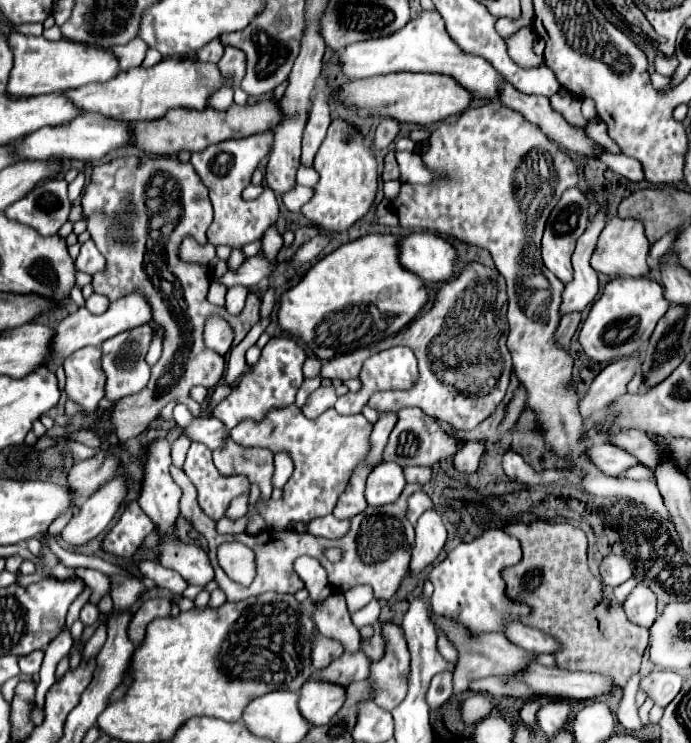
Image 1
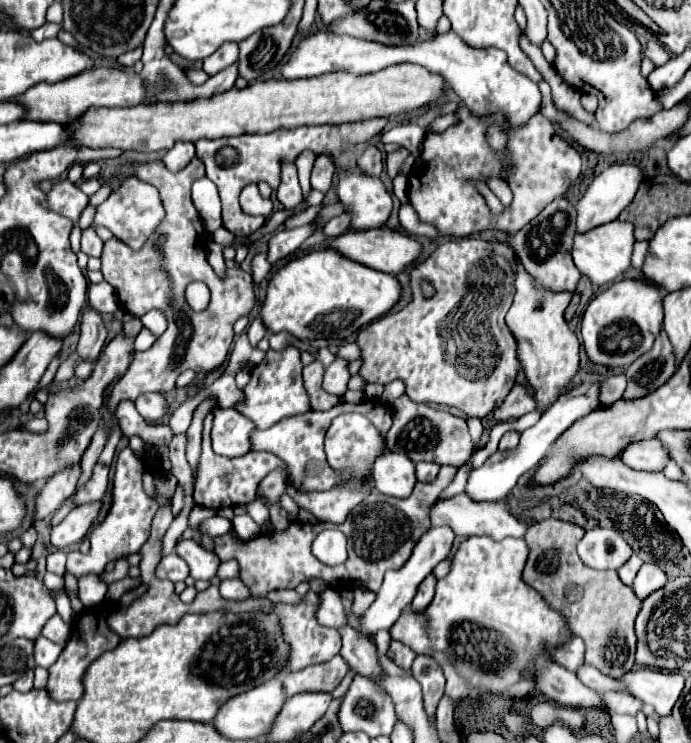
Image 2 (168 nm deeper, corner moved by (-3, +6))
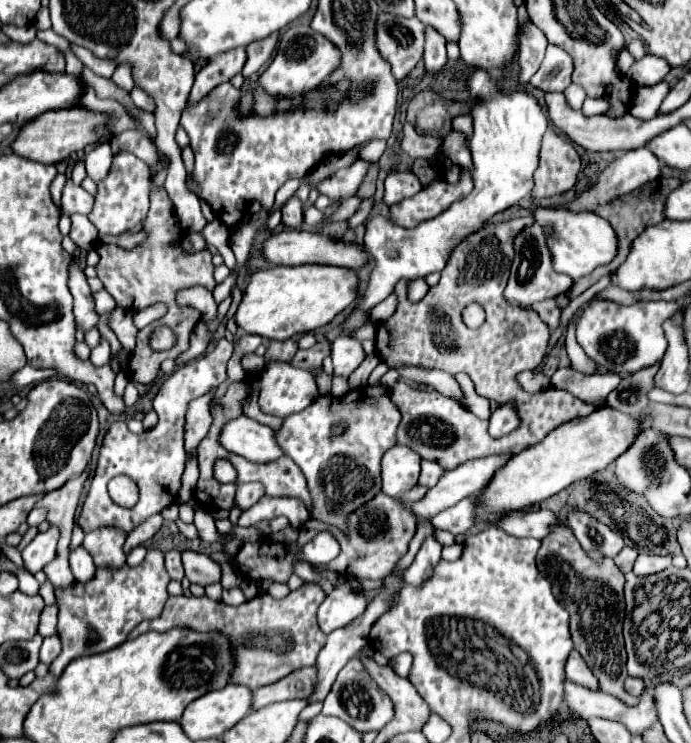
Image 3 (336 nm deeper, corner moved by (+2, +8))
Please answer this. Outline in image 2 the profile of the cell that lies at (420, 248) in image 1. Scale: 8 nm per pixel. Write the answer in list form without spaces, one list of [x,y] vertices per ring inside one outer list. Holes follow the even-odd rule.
[[[388,227],[384,229],[370,229],[370,231],[348,231],[332,241],[326,243],[328,249],[338,251],[340,255],[344,255],[350,261],[362,263],[366,267],[372,267],[376,271],[384,271],[390,275],[398,275],[404,267],[412,265],[418,259],[418,243],[410,237],[406,237],[404,233],[392,231]]]

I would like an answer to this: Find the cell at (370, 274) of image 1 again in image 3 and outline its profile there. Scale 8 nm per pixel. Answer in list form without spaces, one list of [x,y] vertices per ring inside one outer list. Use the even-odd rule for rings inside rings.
[[[275,265],[251,275],[237,309],[237,325],[251,335],[285,341],[303,333],[311,333],[331,323],[339,313],[351,309],[359,299],[359,275],[353,269],[307,265]]]

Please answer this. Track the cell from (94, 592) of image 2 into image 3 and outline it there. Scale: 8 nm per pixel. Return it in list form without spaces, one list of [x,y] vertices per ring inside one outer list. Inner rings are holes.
[[[77,547],[77,549],[71,553],[69,565],[71,565],[71,571],[73,571],[73,575],[75,575],[75,581],[87,583],[87,581],[93,579],[93,575],[95,575],[95,563],[93,563],[91,555],[89,555],[83,547]]]

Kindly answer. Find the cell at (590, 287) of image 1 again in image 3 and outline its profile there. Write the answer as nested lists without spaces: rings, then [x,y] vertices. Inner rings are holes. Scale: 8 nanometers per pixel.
[[[639,147],[639,149],[633,149],[633,151],[627,151],[623,155],[619,155],[613,163],[609,163],[597,177],[597,181],[587,189],[583,191],[579,197],[575,197],[567,209],[573,211],[573,213],[585,213],[585,211],[595,211],[595,207],[605,207],[605,203],[617,199],[617,195],[629,195],[629,191],[635,191],[637,187],[643,187],[645,183],[653,181],[659,177],[659,171],[661,169],[661,163],[659,159],[647,149],[647,147]]]

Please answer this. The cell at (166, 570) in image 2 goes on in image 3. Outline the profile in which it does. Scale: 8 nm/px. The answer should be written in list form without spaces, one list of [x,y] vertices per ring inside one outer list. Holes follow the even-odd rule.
[[[177,549],[165,553],[165,569],[171,579],[177,579],[177,581],[183,579],[183,563],[181,563],[181,553]]]

